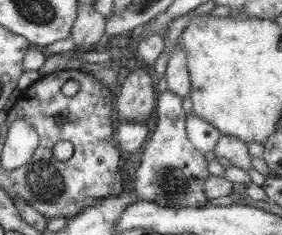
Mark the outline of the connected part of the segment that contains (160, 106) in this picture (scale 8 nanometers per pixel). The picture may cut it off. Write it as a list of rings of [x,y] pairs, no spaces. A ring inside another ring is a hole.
[[[169,90],[156,95],[155,129],[144,143],[141,161],[135,161],[133,191],[137,200],[147,201],[169,208],[205,208],[209,202],[203,192],[203,183],[210,174],[207,161],[189,142],[185,133],[185,115],[181,108],[182,98]]]

